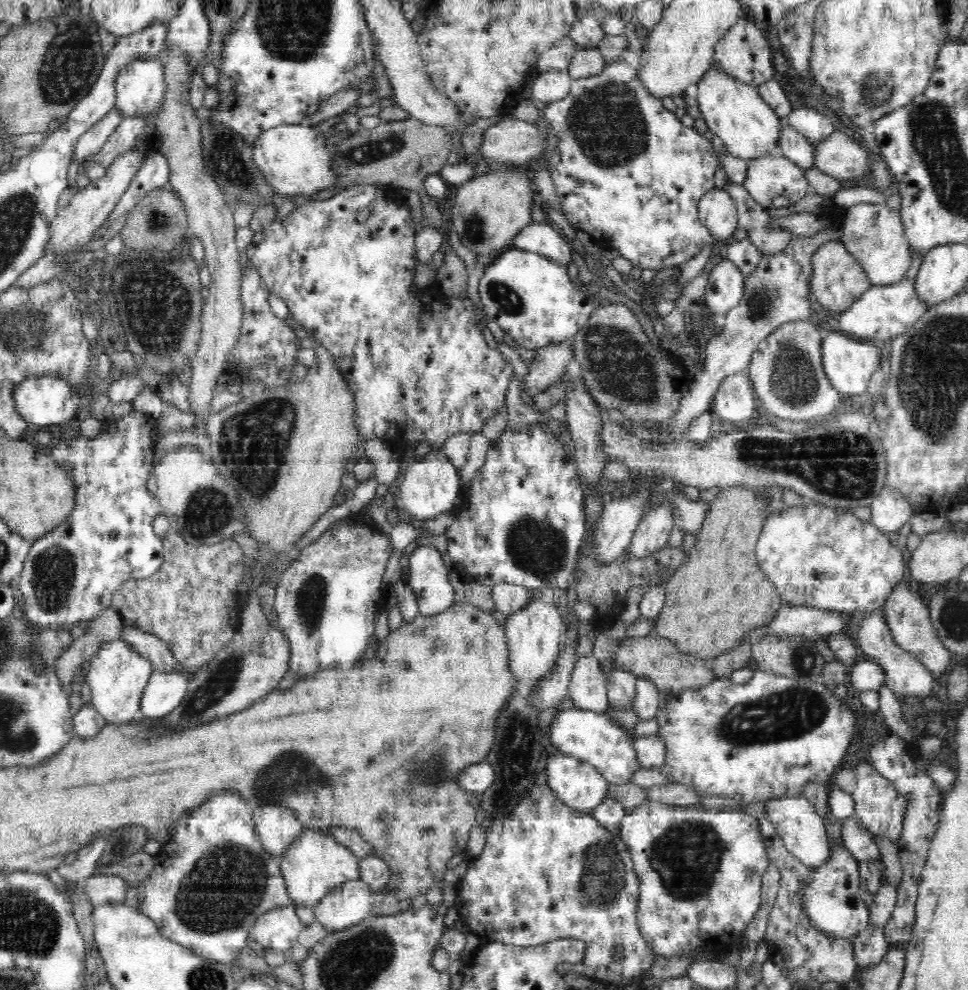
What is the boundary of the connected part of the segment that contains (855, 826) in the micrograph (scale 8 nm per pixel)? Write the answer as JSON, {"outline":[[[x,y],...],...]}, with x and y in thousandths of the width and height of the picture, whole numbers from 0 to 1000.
{"outline":[[[883,824],[869,828],[872,856],[888,871],[905,871],[910,869],[910,862],[902,849],[902,844],[888,834]]]}

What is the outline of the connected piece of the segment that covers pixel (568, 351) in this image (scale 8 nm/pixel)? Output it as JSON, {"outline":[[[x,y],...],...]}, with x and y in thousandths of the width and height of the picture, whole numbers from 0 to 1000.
{"outline":[[[591,342],[555,353],[554,362],[545,370],[546,378],[538,382],[538,397],[542,395],[552,400],[579,385],[591,362],[593,362]]]}

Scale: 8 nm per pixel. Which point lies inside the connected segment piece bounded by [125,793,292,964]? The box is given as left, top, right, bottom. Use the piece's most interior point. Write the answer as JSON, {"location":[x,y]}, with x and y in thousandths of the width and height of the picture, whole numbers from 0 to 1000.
{"location":[213,904]}

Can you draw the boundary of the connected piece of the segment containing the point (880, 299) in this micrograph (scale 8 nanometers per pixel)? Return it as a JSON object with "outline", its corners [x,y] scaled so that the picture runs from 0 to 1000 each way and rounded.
{"outline":[[[933,282],[913,289],[901,288],[890,300],[880,307],[879,311],[868,317],[866,320],[868,335],[887,343],[899,343],[905,346],[938,335],[960,313],[958,303],[949,300],[947,291],[944,290],[944,284]]]}

